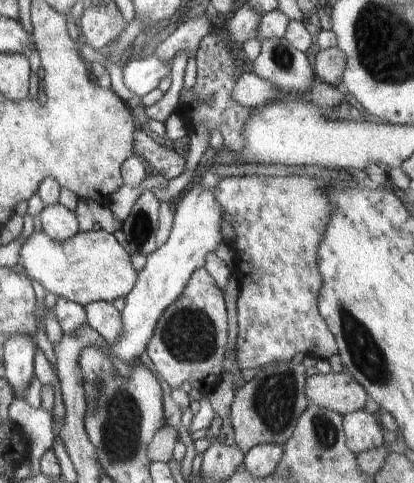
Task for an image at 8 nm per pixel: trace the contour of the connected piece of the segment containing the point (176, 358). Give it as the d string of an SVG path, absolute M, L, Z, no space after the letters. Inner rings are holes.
M198 268L184 286L180 298L160 316L146 352L168 388L180 388L188 381L201 393L209 394L221 381L227 347L228 316L224 296L208 271Z

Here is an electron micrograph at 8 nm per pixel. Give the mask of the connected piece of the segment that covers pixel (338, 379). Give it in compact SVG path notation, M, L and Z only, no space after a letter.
M348 372L314 374L306 379L305 394L309 404L327 408L342 416L364 410L368 393L354 382Z

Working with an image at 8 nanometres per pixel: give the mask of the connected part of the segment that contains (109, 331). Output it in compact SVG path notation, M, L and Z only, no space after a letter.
M98 300L83 306L86 310L88 324L104 338L108 344L114 344L120 340L124 334L124 324L122 324L122 314L112 303Z

